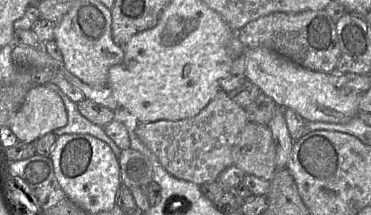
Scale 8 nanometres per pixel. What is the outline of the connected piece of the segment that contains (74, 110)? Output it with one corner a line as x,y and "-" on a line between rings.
48,82
43,85
55,91
62,98
67,110
67,124
53,132
57,137
63,134
90,134
107,143
113,150
115,156
119,158
121,149
105,133
104,127
98,126
82,116
78,111
77,104
73,102
56,84

